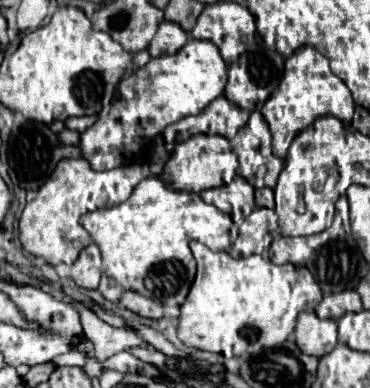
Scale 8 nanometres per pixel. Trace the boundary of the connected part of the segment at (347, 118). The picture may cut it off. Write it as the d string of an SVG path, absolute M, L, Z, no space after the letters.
M300 47L286 59L284 77L278 91L264 103L262 115L272 131L272 149L276 157L286 157L292 139L306 127L310 127L322 115L334 115L342 123L350 123L354 115L352 93L346 83L330 71L328 59L314 47Z

